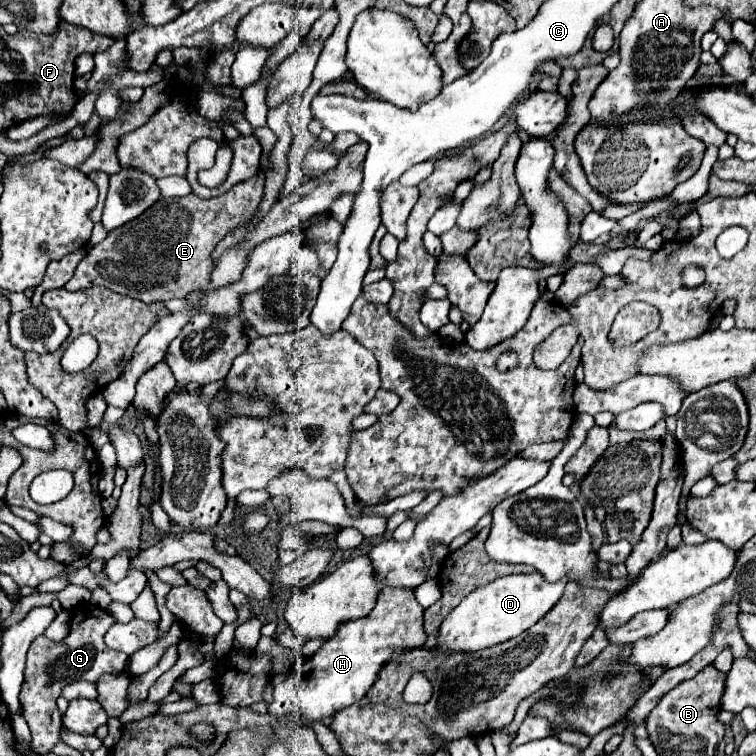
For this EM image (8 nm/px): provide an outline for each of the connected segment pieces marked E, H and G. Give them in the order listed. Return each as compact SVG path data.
M260 171L252 179L240 181L228 193L212 197L212 199L200 199L194 193L186 197L178 197L178 199L160 197L156 205L146 209L140 217L118 227L116 231L112 231L112 235L108 233L108 237L102 243L86 251L82 261L76 267L74 277L66 283L66 289L82 291L92 285L102 285L120 295L128 295L144 303L154 303L154 301L168 301L174 297L182 299L190 291L206 287L210 279L210 271L212 271L212 251L228 233L232 233L240 225L246 225L258 213L260 201L264 197L264 181L266 177Z
M384 587L376 607L366 617L344 623L340 631L306 661L304 669L300 669L304 675L292 697L300 709L300 721L308 725L310 721L332 717L336 711L358 703L372 689L372 683L376 683L376 677L386 663L404 651L424 647L424 643L424 609L418 605L414 591Z
M78 605L70 619L70 633L62 641L50 641L46 637L36 637L28 649L26 661L26 685L20 693L22 715L32 731L32 749L46 755L54 743L58 743L58 733L62 727L62 715L58 711L56 699L62 689L78 679L96 683L104 673L118 673L126 669L126 655L112 651L104 643L104 633L112 627L114 619L108 611L96 605Z

